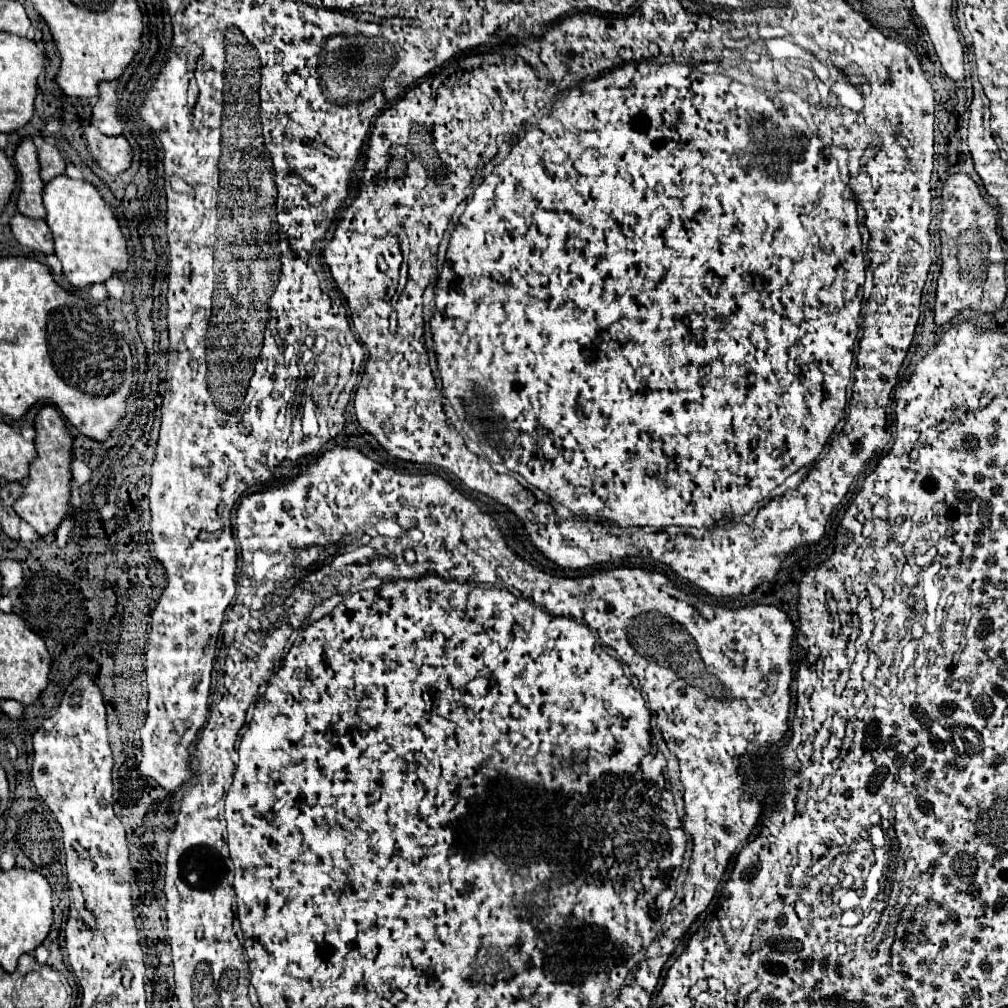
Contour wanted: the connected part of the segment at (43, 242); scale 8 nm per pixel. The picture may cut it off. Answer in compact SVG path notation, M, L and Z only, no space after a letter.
M16 215L10 221L12 233L30 251L52 255L54 253L54 237L50 235L50 227L46 227L40 219L28 219L24 215Z

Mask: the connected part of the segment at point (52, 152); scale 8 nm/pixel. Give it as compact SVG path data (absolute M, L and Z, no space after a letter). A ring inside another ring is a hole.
M32 137L32 141L34 141L38 157L40 157L40 171L42 171L44 183L48 183L50 179L54 179L54 175L64 175L66 161L60 157L58 149L54 145L50 145L42 137Z

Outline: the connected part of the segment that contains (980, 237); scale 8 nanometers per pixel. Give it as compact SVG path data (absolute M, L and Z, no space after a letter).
M954 173L944 183L942 207L942 271L934 305L934 323L938 327L950 323L964 309L972 309L980 315L996 313L1006 299L1004 251L996 233L998 211L980 195L976 183L964 173Z

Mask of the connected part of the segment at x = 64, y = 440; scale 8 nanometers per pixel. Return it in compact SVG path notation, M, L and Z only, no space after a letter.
M42 407L36 417L36 449L38 449L38 457L30 463L30 475L24 483L24 495L14 503L14 511L20 515L20 519L32 525L40 537L54 537L60 523L64 519L72 519L72 467L70 463L74 459L72 435L68 433L60 413L54 407Z

